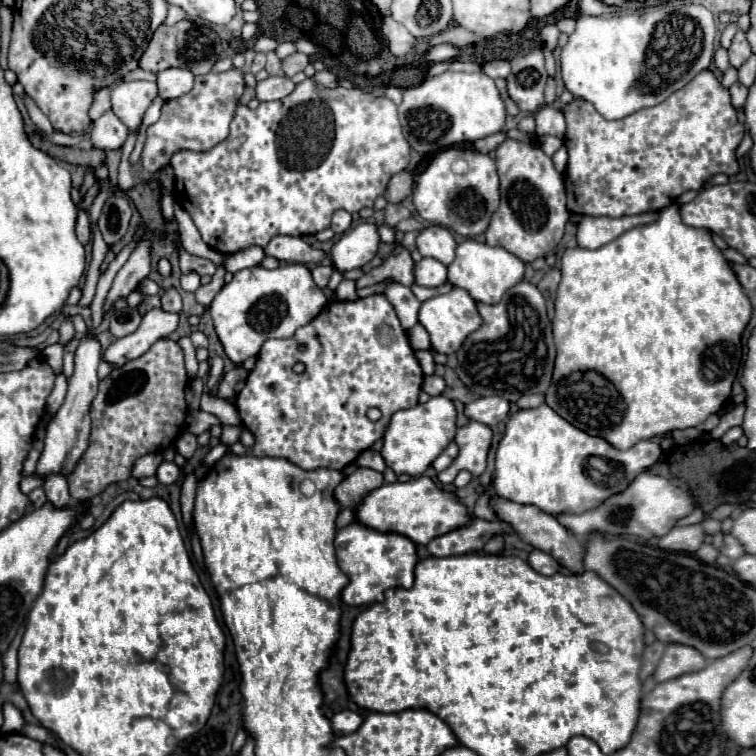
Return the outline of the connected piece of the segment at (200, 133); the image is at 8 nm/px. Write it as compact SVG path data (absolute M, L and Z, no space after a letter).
M231 69L225 73L207 73L195 77L195 85L187 95L167 101L161 111L161 119L147 129L147 143L143 147L143 167L147 171L157 171L171 161L171 155L181 149L207 151L221 143L229 135L229 123L233 111L243 95L243 71Z

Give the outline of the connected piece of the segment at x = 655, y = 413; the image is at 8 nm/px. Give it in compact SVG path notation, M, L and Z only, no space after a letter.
M671 203L669 207L661 209L661 215L651 225L635 227L615 241L603 245L601 249L567 249L561 257L561 283L557 289L555 299L555 319L553 319L553 337L557 347L557 359L555 359L555 371L553 381L545 393L545 403L561 415L565 421L569 421L573 427L593 435L601 437L607 443L611 443L615 449L629 449L641 439L653 439L653 437L665 437L675 429L689 429L701 425L711 413L721 411L725 401L731 395L731 385L737 377L737 371L741 367L741 331L749 323L751 317L751 303L747 295L743 293L741 283L737 281L733 269L729 267L727 259L721 255L721 251L715 247L711 235L707 229L695 229L681 221L679 217L679 205Z

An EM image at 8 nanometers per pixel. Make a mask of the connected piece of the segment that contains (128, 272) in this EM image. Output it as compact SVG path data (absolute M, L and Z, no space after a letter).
M139 241L135 251L131 253L129 261L119 269L113 287L107 293L103 313L113 309L119 299L125 299L137 285L151 273L151 255L149 255L149 241Z

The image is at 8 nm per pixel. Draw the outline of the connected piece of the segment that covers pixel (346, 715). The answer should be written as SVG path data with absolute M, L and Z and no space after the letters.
M341 711L331 719L333 725L333 735L341 737L341 735L349 735L355 733L359 729L359 725L363 723L363 717L355 711Z

